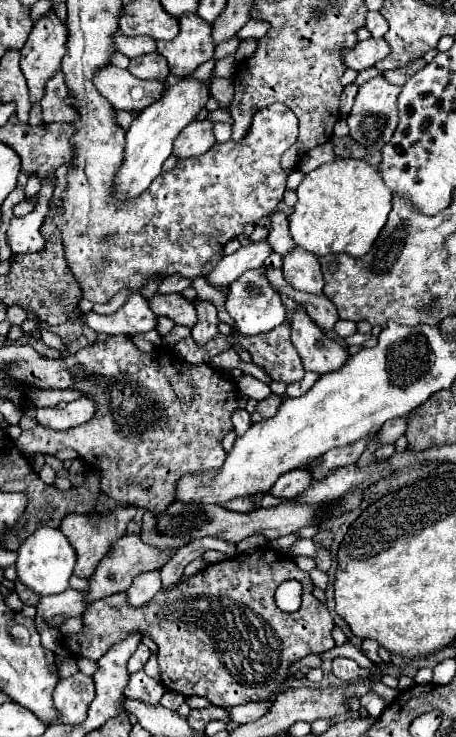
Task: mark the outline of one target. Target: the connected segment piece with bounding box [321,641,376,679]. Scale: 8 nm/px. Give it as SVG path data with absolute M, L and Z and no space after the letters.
M346 642L342 647L335 646L330 651L321 654L322 660L333 660L337 657L346 657L355 660L360 667L366 668L376 679L376 668L374 664L351 642Z

